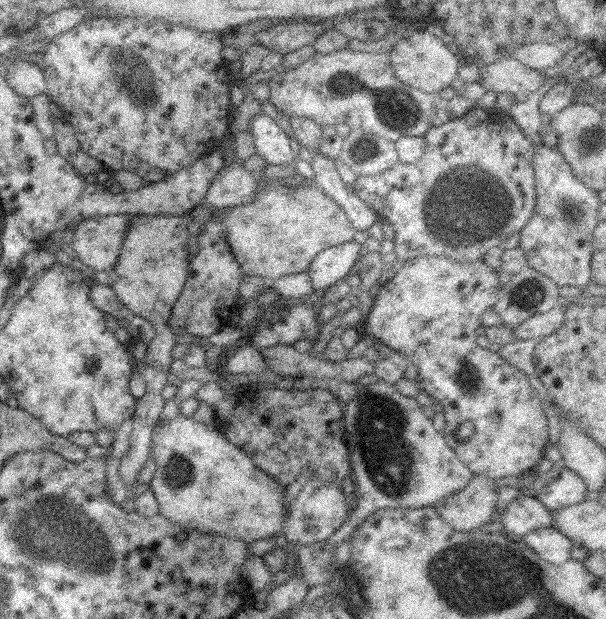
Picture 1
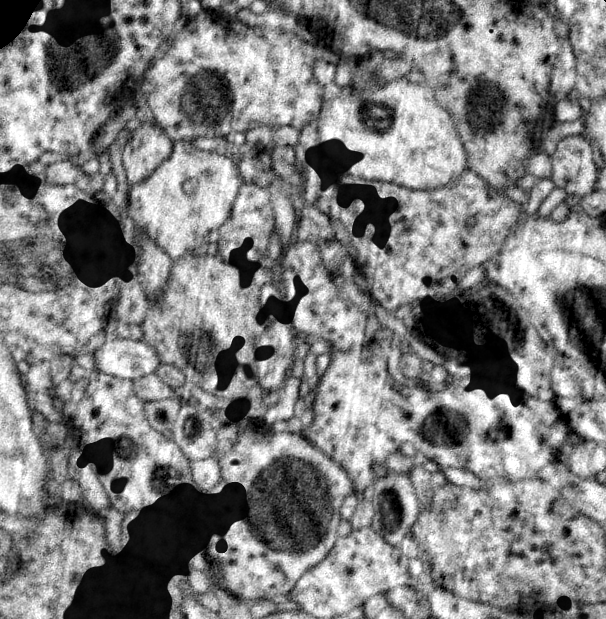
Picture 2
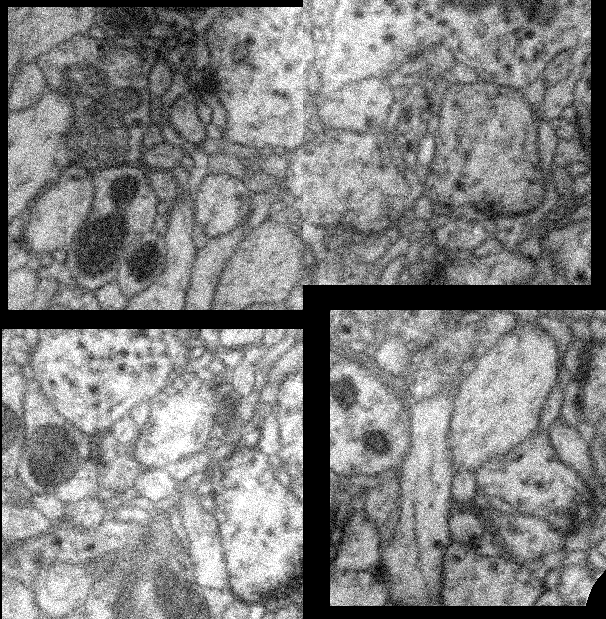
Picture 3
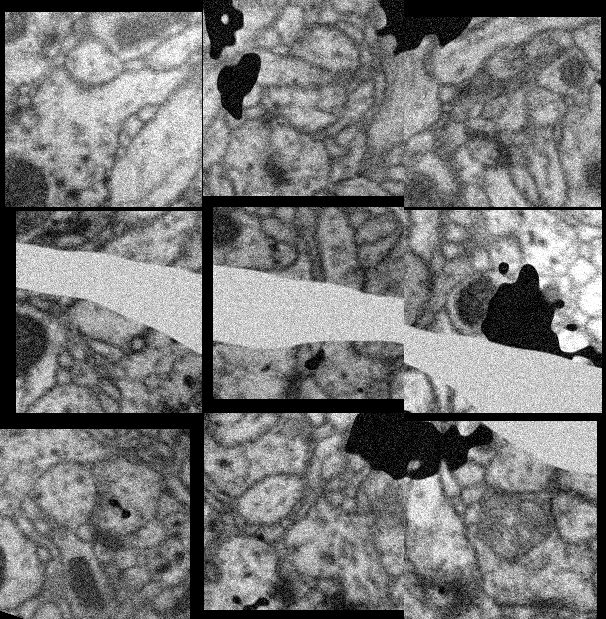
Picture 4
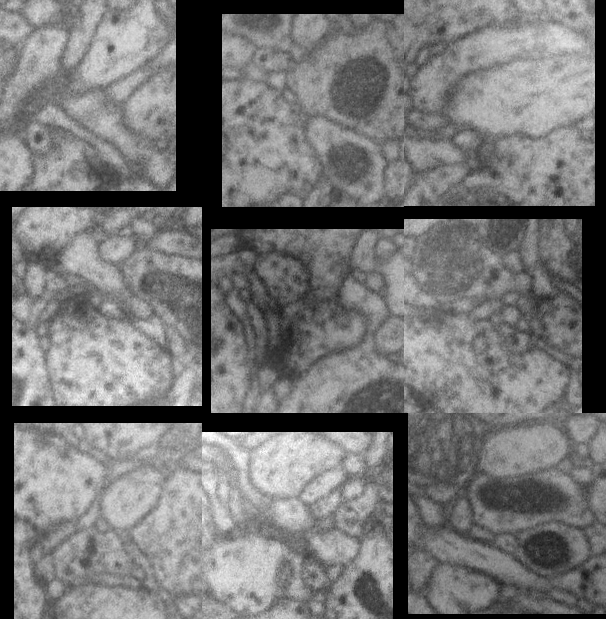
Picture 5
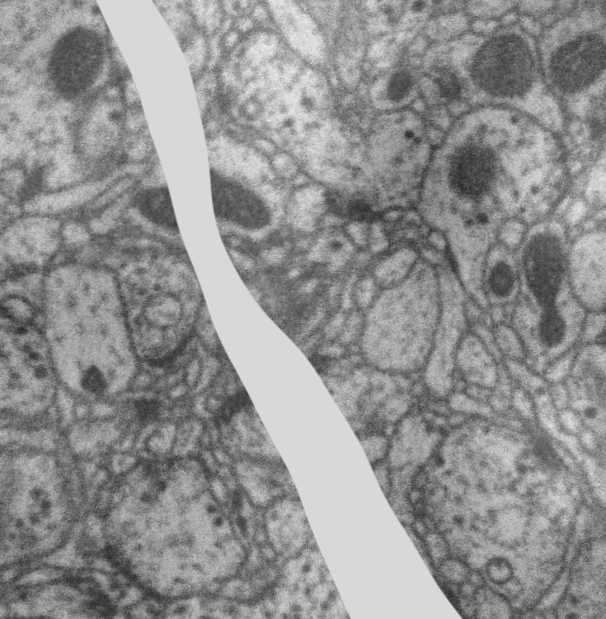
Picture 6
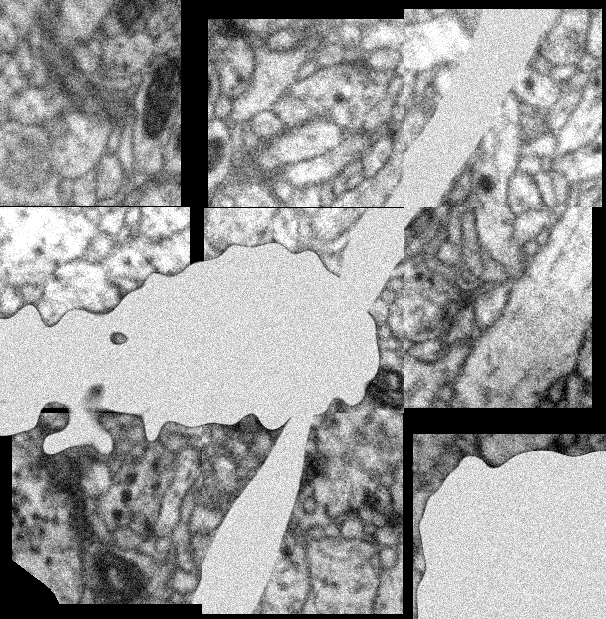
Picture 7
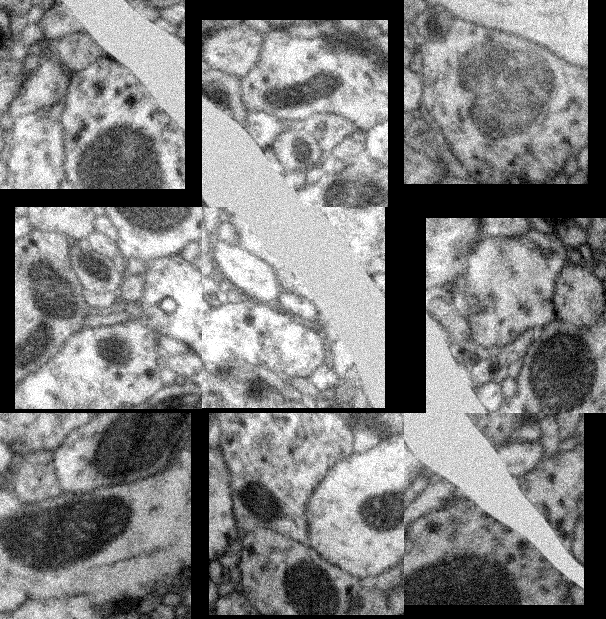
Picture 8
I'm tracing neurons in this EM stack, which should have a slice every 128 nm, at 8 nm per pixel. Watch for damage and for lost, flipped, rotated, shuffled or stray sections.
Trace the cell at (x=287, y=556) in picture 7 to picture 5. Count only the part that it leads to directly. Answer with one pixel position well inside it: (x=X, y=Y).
(x=285, y=278)

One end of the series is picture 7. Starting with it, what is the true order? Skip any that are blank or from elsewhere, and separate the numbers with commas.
7, 4, 5, 3, 6, 1, 2, 8

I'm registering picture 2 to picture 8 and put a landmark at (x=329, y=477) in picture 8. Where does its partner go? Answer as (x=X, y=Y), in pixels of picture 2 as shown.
(x=385, y=175)

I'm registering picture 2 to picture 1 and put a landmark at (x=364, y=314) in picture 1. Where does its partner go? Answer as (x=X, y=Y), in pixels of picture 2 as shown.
(x=336, y=362)

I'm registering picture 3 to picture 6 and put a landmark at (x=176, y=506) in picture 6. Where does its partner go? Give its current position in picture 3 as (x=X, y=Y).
(x=474, y=166)

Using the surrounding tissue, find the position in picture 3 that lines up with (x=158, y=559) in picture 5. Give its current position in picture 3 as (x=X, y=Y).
(x=393, y=162)

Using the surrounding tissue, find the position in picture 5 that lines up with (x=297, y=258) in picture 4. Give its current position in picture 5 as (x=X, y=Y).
(x=285, y=559)

